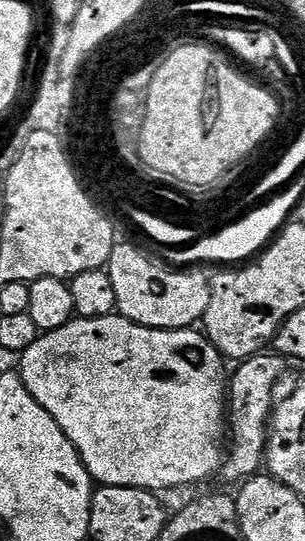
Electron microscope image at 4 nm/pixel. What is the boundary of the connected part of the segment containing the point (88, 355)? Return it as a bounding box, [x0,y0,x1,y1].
[18,315,226,491]

